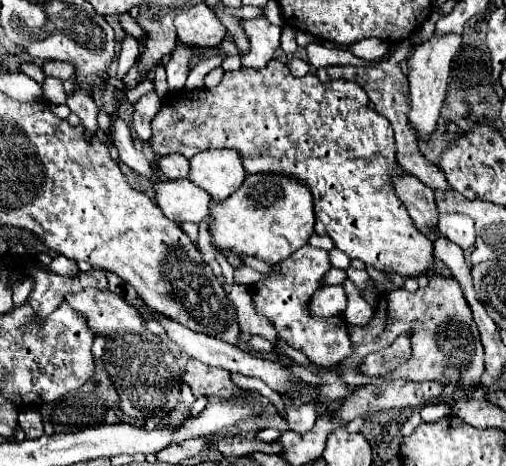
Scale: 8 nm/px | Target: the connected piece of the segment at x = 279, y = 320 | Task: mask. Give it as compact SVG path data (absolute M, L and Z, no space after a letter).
M307 244L299 248L295 254L291 254L287 260L277 264L269 272L269 278L265 282L257 282L251 288L253 304L257 312L275 324L277 334L291 348L301 350L315 366L321 366L321 368L333 368L351 354L351 340L347 334L345 320L341 316L315 318L309 314L309 308L307 308L309 298L321 286L321 280L329 268L331 264L329 264L327 252Z

